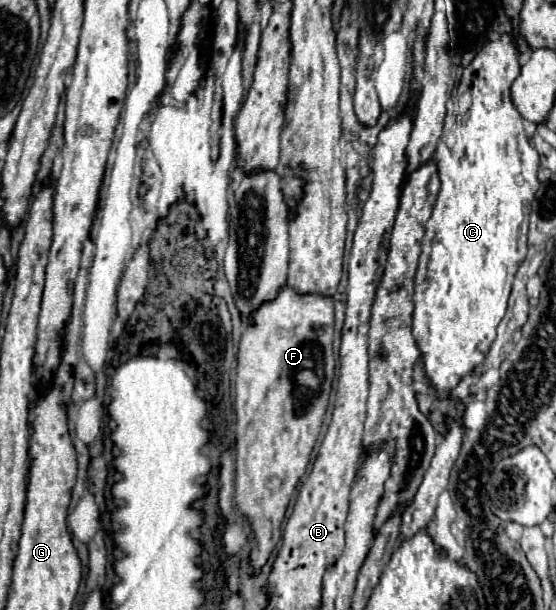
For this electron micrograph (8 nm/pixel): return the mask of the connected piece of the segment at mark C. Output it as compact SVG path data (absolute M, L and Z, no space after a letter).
M512 20L498 26L498 38L480 48L474 60L464 68L458 96L470 92L470 108L458 114L448 106L444 132L434 152L442 190L438 194L432 216L422 238L422 254L414 276L414 314L412 334L424 356L426 376L438 394L448 394L462 376L482 364L490 344L496 338L496 326L506 312L506 302L512 290L514 274L528 250L528 216L530 204L540 188L538 168L540 156L524 132L524 120L512 104L510 86L520 76L518 46L512 34Z

